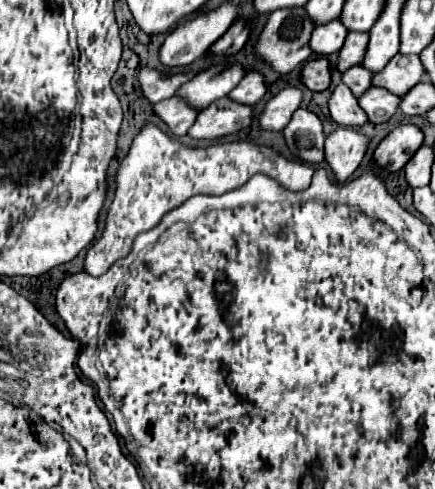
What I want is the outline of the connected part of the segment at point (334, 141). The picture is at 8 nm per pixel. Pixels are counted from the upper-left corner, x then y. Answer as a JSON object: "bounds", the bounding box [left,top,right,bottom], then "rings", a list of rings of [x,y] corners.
{"bounds":[324,128,368,182],"rings":[[[338,128],[326,136],[324,158],[332,168],[334,176],[344,182],[362,162],[362,156],[368,148],[368,138],[356,132],[354,128]]]}

